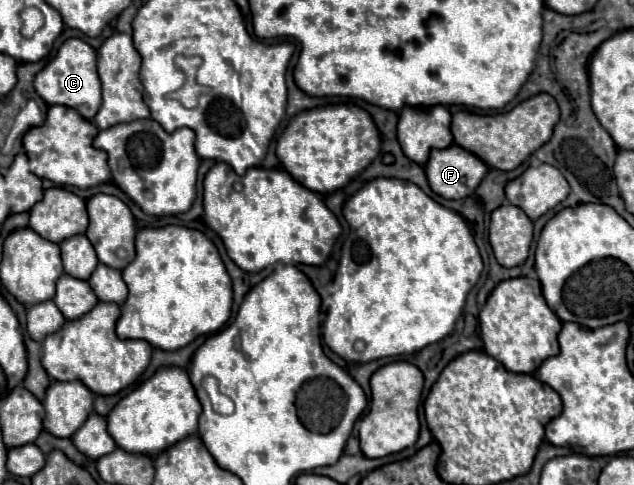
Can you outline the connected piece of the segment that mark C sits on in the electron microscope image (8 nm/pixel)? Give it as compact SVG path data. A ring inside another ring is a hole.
M70 38L66 40L56 58L38 72L36 80L34 80L34 88L38 92L38 96L48 104L60 104L60 106L68 106L74 108L82 118L92 120L94 114L98 112L98 106L102 104L102 94L100 94L100 78L96 72L96 52L90 44L86 44L80 38Z

